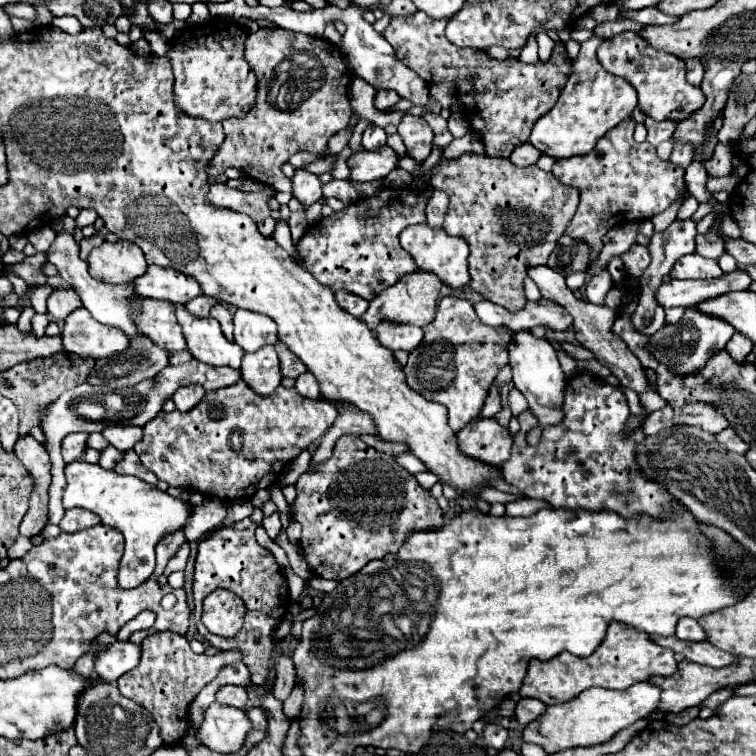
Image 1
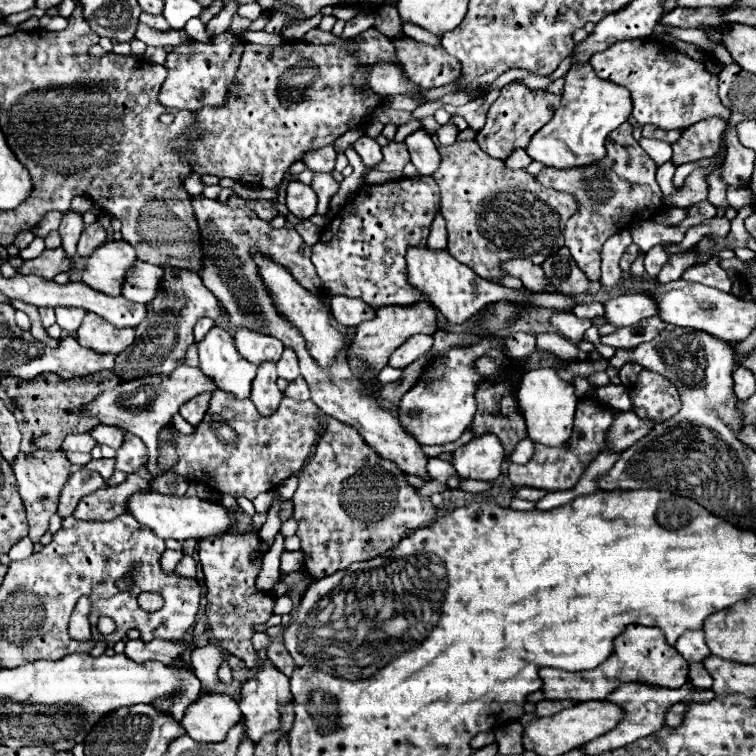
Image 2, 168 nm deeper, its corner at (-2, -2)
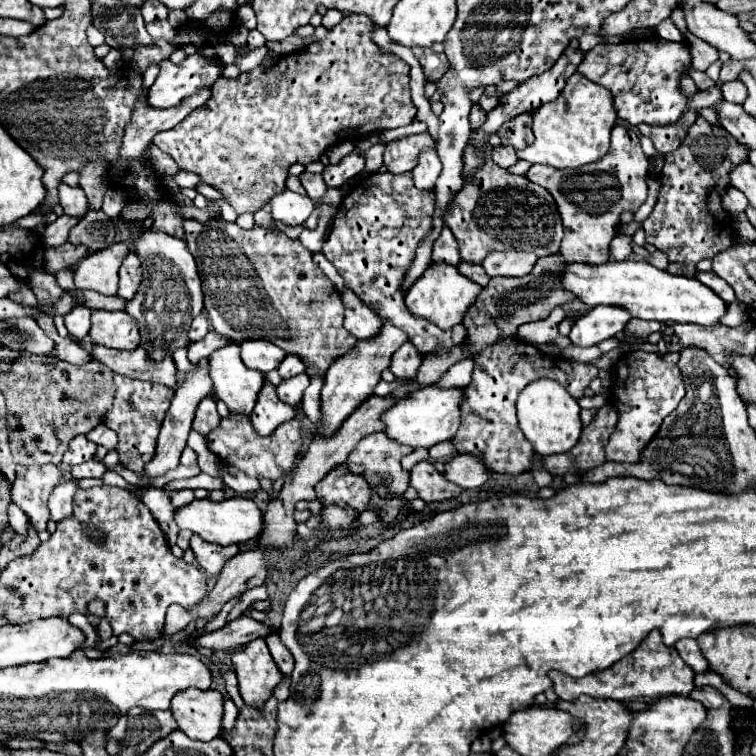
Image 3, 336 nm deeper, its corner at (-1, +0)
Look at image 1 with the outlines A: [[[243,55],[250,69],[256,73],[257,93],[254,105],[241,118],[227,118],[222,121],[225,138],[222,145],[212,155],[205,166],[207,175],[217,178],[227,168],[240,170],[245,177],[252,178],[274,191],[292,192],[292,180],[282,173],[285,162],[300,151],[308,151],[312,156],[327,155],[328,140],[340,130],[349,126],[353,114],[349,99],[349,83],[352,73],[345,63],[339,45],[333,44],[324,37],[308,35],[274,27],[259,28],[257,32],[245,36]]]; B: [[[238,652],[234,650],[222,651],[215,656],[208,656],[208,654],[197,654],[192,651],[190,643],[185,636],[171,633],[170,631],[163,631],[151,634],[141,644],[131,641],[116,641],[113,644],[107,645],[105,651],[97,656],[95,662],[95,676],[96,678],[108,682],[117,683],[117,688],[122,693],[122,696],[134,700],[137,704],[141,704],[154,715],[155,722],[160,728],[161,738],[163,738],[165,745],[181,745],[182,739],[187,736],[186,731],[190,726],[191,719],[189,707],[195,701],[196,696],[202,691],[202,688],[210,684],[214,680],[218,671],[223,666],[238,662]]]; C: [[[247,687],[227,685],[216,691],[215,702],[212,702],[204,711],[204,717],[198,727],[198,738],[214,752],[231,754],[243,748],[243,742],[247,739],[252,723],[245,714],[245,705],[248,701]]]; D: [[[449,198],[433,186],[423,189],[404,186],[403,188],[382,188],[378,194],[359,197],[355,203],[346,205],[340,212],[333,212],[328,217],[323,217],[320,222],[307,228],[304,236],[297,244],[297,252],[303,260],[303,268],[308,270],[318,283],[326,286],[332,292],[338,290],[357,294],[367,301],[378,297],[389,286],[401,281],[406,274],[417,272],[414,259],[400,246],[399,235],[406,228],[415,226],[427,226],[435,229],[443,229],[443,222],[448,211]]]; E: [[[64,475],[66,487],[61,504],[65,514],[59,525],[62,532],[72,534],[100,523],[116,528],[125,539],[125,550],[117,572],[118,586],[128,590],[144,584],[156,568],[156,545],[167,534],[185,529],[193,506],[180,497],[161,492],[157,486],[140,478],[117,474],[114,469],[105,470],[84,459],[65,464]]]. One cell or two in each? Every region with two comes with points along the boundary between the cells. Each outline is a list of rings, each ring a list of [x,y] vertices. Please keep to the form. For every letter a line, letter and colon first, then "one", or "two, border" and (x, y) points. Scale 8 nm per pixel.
A: one
B: two, border (141, 644), (140, 661), (132, 669), (127, 670), (117, 682)
C: two, border (215, 701), (230, 705), (244, 709)
D: two, border (433, 189), (424, 208), (426, 216), (425, 225)
E: two, border (65, 509), (74, 506), (84, 507), (93, 511), (101, 522)

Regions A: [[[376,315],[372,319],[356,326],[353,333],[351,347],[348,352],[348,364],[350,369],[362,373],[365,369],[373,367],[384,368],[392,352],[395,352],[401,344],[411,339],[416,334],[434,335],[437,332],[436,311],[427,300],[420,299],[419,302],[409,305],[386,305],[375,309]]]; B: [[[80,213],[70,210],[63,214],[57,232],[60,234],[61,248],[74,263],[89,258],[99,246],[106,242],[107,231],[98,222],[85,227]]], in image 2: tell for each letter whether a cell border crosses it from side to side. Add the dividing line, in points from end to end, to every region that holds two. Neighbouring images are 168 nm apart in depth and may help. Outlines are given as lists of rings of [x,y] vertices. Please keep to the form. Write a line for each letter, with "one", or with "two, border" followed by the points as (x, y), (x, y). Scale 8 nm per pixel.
A: one
B: two, border (85, 227), (80, 233), (76, 245), (78, 258)

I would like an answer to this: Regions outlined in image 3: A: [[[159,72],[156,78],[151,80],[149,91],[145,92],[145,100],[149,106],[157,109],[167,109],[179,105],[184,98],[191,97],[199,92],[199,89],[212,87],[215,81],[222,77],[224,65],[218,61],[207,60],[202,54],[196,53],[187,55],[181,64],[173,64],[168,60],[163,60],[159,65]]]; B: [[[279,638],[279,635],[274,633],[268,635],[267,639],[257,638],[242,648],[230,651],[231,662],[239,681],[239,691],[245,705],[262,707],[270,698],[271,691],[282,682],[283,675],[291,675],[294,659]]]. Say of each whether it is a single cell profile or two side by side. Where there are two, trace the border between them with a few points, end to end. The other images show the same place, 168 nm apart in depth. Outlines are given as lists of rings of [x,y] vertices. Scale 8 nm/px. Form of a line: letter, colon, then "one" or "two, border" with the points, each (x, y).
A: one
B: two, border (266, 639), (267, 649), (282, 675)

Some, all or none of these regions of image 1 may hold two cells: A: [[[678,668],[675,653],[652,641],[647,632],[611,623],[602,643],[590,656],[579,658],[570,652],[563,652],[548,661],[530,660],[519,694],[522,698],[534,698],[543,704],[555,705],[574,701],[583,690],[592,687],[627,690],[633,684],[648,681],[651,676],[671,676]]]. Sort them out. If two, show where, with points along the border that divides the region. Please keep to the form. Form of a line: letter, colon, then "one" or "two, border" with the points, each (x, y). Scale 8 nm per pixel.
A: one

